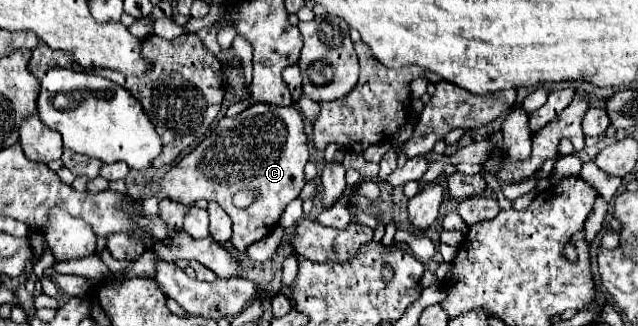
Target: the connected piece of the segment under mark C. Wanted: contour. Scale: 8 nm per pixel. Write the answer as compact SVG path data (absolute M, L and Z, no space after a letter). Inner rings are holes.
M253 103L237 117L219 119L213 133L167 171L159 181L159 193L185 207L199 199L217 201L233 221L233 249L245 253L253 241L263 239L279 223L283 209L299 197L305 185L303 169L307 161L309 143L299 111L293 105ZM243 189L253 189L257 195L251 207L239 209L231 199Z

